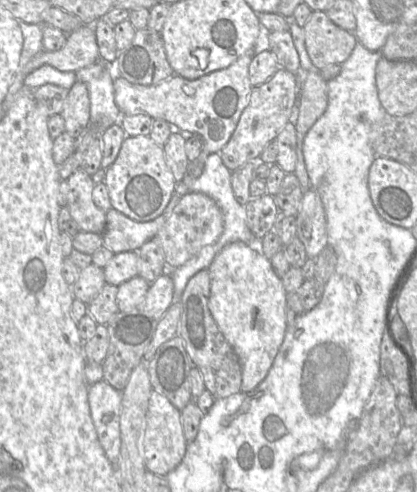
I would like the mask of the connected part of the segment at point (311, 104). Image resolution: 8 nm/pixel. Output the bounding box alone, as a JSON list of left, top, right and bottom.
[294,71,328,194]

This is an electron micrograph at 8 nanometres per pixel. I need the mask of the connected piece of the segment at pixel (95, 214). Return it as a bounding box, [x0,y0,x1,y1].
[67,169,106,234]

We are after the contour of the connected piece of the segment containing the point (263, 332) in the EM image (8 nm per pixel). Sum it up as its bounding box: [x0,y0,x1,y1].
[208,241,288,392]

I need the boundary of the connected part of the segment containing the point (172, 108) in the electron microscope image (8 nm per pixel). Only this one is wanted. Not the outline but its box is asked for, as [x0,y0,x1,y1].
[114,52,254,189]

